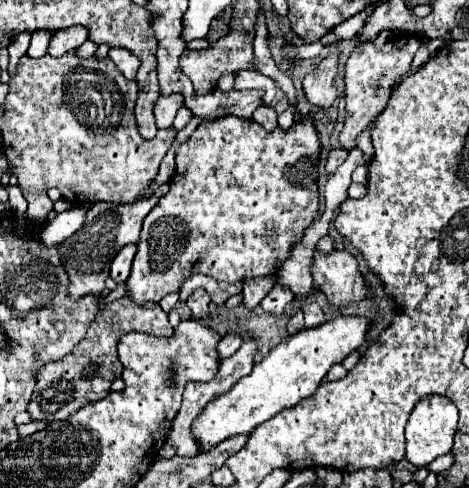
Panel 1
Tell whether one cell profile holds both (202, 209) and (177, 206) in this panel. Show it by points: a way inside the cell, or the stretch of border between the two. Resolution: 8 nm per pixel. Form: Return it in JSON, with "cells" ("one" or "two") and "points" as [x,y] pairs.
{"cells":"one","points":[[189,210]]}

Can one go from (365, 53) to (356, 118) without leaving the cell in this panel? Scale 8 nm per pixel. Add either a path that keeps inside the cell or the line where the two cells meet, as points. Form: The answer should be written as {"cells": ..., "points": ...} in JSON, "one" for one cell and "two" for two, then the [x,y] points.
{"cells":"one","points":[[354,86]]}

